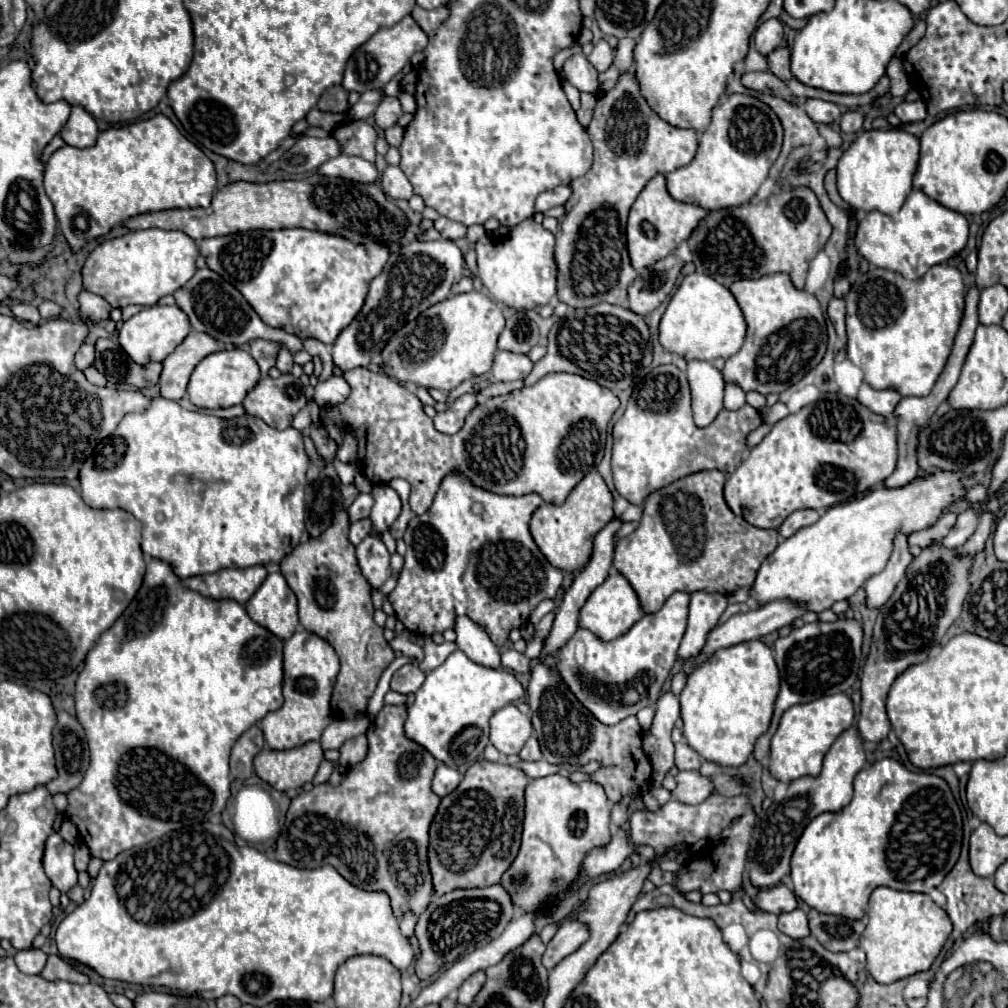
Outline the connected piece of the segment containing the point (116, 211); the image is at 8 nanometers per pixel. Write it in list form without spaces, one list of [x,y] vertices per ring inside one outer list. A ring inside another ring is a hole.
[[[162,113],[130,125],[108,127],[98,133],[96,145],[88,149],[64,145],[50,155],[44,167],[46,195],[54,203],[68,243],[74,247],[144,211],[210,207],[216,185],[214,163]],[[184,173],[190,173],[190,179],[184,179]]]

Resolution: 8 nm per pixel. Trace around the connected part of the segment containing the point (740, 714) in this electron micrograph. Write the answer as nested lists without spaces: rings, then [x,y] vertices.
[[[760,639],[718,649],[690,677],[680,693],[686,741],[706,759],[740,767],[752,755],[760,735],[768,731],[780,687],[772,651]]]

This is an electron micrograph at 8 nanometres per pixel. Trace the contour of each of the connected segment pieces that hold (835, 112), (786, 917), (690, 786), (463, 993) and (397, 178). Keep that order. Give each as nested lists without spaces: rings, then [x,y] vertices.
[[[808,99],[804,103],[804,111],[808,113],[808,117],[816,123],[834,123],[840,119],[842,115],[842,109],[836,105],[836,103],[828,103],[828,101],[822,101],[822,99]]]
[[[794,909],[790,913],[782,913],[778,917],[778,929],[784,935],[792,937],[792,939],[806,939],[810,935],[810,931],[808,931],[808,917],[800,909]]]
[[[682,771],[676,777],[676,791],[674,797],[682,803],[690,803],[690,805],[698,805],[704,799],[708,799],[712,795],[714,787],[710,777],[702,775],[700,771]]]
[[[476,971],[474,975],[470,975],[458,989],[458,1003],[460,1005],[472,1005],[474,997],[478,995],[478,991],[482,989],[484,983],[486,983],[484,971]]]
[[[388,165],[386,169],[384,169],[384,173],[382,173],[382,189],[384,189],[384,193],[388,195],[388,197],[392,197],[392,199],[404,199],[404,201],[408,201],[412,195],[414,195],[414,191],[412,191],[412,185],[410,185],[410,181],[406,179],[406,175],[402,173],[402,169],[400,167],[394,167],[394,165]]]

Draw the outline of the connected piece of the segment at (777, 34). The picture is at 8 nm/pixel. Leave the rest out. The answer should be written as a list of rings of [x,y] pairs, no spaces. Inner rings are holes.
[[[780,19],[764,21],[754,33],[754,43],[756,43],[756,51],[762,55],[768,55],[776,47],[780,47],[782,45],[782,23],[780,23]]]

